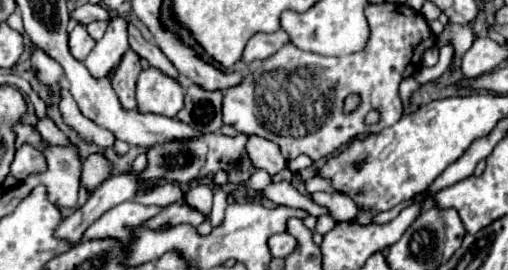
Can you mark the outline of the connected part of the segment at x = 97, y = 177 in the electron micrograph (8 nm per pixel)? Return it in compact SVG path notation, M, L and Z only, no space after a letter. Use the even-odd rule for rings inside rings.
M90 155L82 167L82 183L88 191L96 189L100 183L104 183L110 177L110 163L102 155Z

